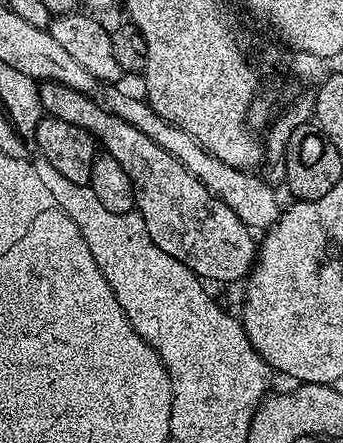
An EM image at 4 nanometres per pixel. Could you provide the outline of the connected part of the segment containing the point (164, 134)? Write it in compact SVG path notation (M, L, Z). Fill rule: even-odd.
M110 85L103 90L106 92L100 96L100 99L106 110L120 117L120 121L128 121L128 125L136 125L136 129L140 129L140 133L144 133L151 141L156 141L160 149L172 153L172 157L176 157L176 161L180 161L180 165L184 165L188 173L196 176L214 196L224 201L224 205L228 205L228 209L232 209L232 213L236 213L236 217L240 217L245 227L268 229L277 221L280 214L278 195L274 192L277 190L266 183L261 174L220 161L220 157L205 151L196 141L196 137L192 137L192 133L184 133L184 129L164 121L164 117L160 117L160 113L156 113L156 109L152 109L152 105L146 102L145 98L138 96L137 99L134 95L125 95L124 92L117 91L118 89L117 86Z

